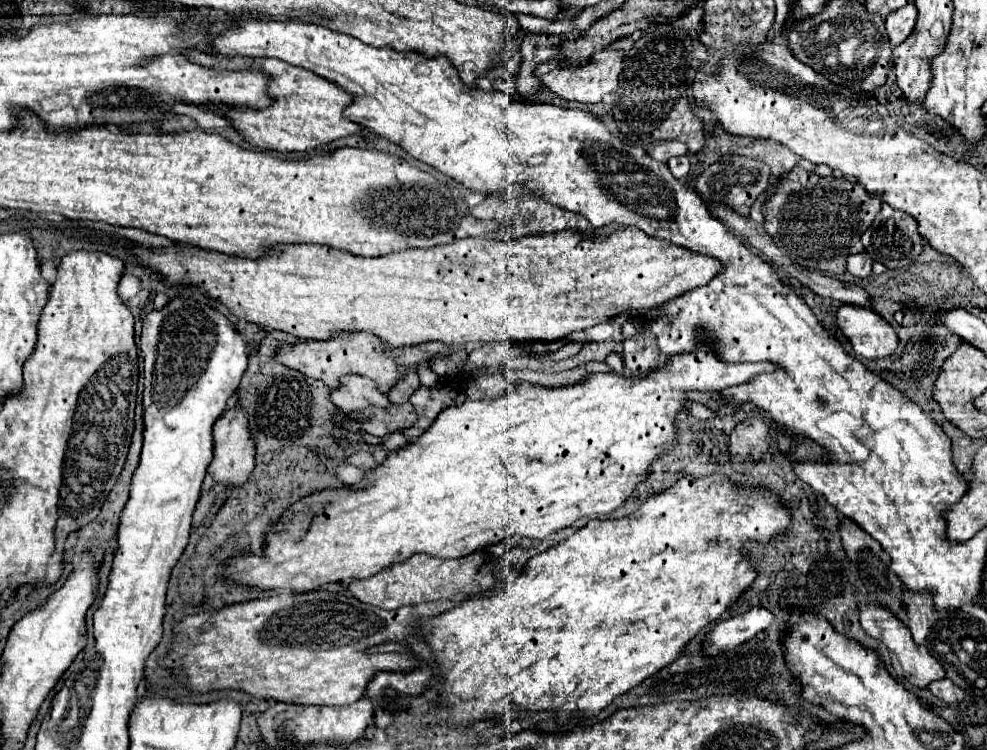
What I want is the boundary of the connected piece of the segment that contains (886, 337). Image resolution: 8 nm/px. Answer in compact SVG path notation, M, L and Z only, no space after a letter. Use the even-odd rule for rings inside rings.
M845 304L837 310L837 324L851 342L855 354L863 358L887 358L899 346L899 338L893 326L871 308Z

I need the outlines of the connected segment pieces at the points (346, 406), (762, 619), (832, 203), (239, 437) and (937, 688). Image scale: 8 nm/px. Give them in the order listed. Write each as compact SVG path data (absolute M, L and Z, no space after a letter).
M343 376L341 388L331 392L331 402L337 404L345 414L363 410L367 406L389 408L389 398L375 388L375 382L365 376Z
M753 606L741 616L719 620L713 630L705 636L703 650L707 656L715 656L719 652L727 652L737 648L739 644L753 638L757 632L765 630L775 622L775 614L763 606Z
M797 166L785 174L785 178L781 176L775 196L763 206L763 226L777 248L795 264L825 274L843 274L847 256L863 252L861 234L869 228L879 210L881 200L877 200L877 196L869 200L861 184L851 184L835 176L823 178Z
M237 404L225 410L213 426L213 436L215 436L215 448L213 448L215 456L209 466L213 480L221 484L229 484L229 486L241 486L249 478L255 464L255 444L249 432L249 420L245 416L245 408Z
M943 678L941 682L937 680L929 690L949 706L957 706L959 702L965 700L965 692L961 688L957 688L949 678Z

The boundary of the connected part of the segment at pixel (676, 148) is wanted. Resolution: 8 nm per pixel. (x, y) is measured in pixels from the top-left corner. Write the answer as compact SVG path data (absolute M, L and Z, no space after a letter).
M661 142L651 150L651 156L657 158L657 161L667 162L673 156L685 156L689 150L681 142Z

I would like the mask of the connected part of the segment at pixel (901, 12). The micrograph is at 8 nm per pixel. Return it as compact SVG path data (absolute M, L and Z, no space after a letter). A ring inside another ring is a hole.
M907 2L897 12L891 12L885 18L885 28L887 28L891 44L895 46L901 44L909 36L909 32L913 32L915 22L917 22L917 6L913 2Z

